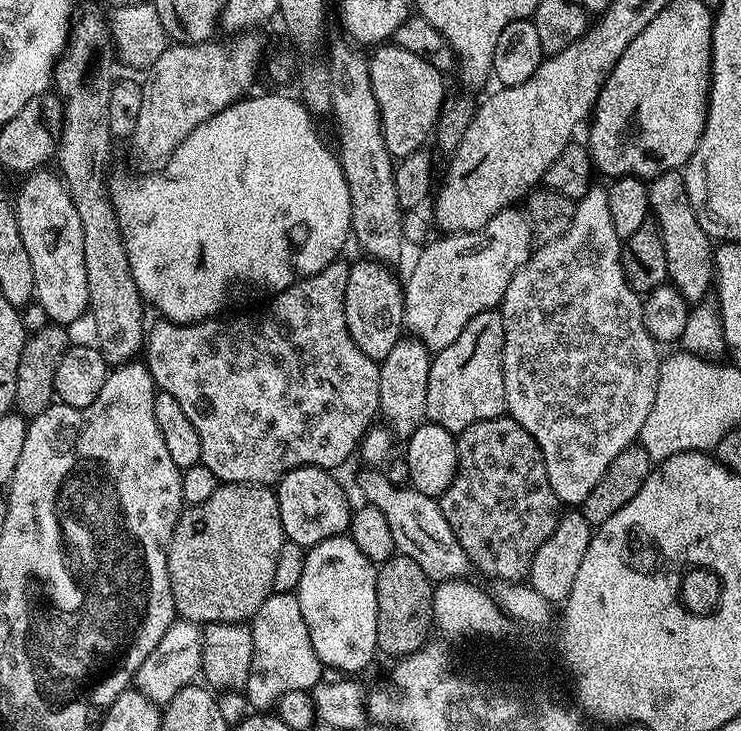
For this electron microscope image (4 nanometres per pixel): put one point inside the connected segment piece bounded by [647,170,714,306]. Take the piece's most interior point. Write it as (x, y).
(689, 251)

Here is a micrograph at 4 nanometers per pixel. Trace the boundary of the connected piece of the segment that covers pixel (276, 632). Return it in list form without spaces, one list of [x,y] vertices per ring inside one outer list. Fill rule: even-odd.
[[[273,592],[252,617],[250,627],[254,638],[254,658],[250,666],[246,697],[253,709],[275,709],[282,694],[290,694],[290,690],[308,692],[321,683],[322,665],[318,654],[314,654],[310,630],[306,630],[302,606],[295,594]]]

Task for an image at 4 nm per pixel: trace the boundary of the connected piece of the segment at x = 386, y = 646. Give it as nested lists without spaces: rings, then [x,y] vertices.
[[[393,554],[376,573],[378,594],[378,642],[377,649],[391,658],[409,656],[422,645],[429,643],[428,631],[433,631],[434,582],[414,562],[414,558]]]

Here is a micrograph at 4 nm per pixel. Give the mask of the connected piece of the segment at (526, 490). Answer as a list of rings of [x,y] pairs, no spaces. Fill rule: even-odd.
[[[505,414],[474,422],[456,436],[456,473],[450,486],[439,496],[440,509],[454,530],[454,538],[466,550],[466,558],[473,569],[496,576],[500,580],[520,582],[527,577],[532,556],[554,534],[562,515],[560,499],[550,490],[550,478],[546,478],[546,462],[534,442],[534,438],[517,420]]]

